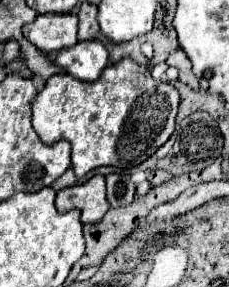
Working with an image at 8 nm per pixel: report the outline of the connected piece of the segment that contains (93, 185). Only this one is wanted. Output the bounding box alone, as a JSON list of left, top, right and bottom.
[55,176,111,224]

